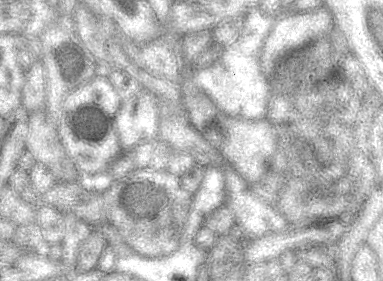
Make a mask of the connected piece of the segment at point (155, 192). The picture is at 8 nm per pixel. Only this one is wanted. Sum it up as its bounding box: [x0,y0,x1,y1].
[102,170,193,258]

